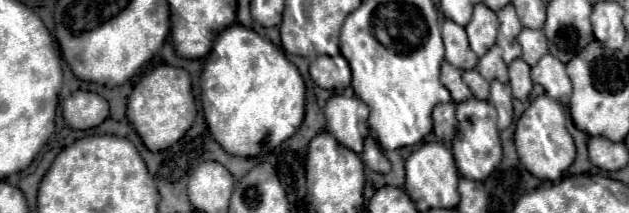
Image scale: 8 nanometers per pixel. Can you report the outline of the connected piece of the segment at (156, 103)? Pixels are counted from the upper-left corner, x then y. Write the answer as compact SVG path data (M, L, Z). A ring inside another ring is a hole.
M159 65L133 87L127 103L127 119L139 133L149 151L165 151L177 143L197 117L195 99L191 93L191 77L185 69Z

